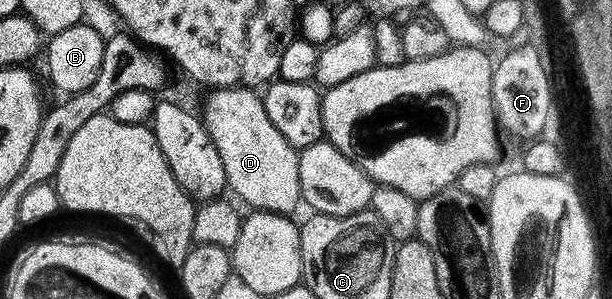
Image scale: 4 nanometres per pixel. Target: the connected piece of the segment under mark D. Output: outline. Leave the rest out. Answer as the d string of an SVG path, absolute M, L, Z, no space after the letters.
M217 88L206 93L207 101L203 104L203 112L201 111L201 119L203 125L209 130L209 138L213 138L213 146L217 146L217 154L221 154L221 163L225 166L225 178L227 179L227 187L233 193L236 192L245 203L248 209L258 210L261 212L281 212L284 214L294 213L295 207L301 204L301 178L299 177L299 152L289 142L285 142L282 134L274 128L273 122L269 122L269 114L265 114L265 106L263 105L262 95L258 91L250 88Z

